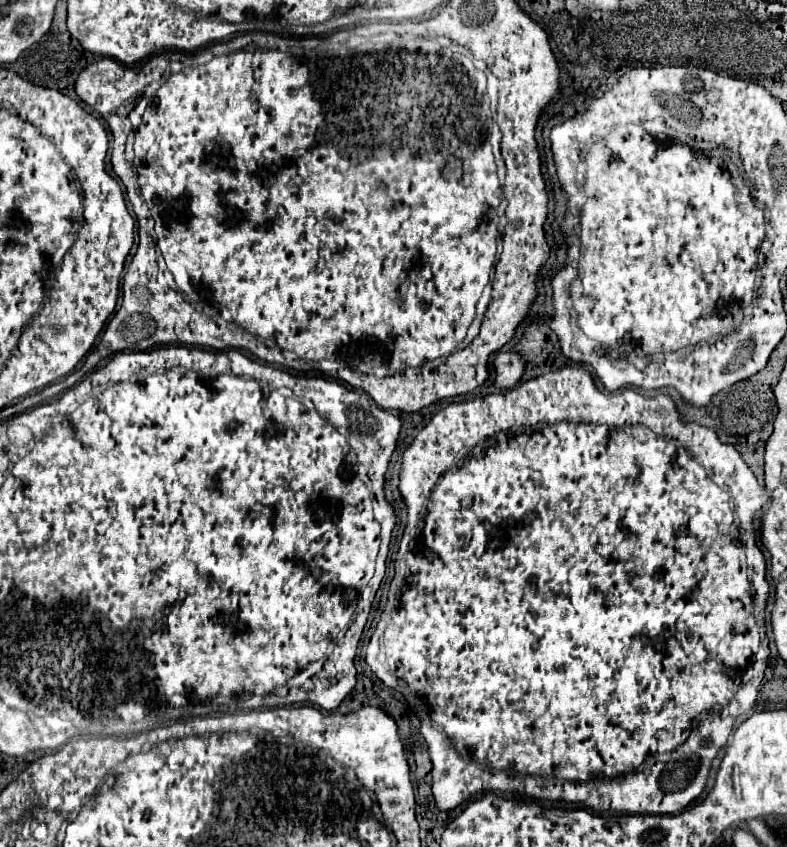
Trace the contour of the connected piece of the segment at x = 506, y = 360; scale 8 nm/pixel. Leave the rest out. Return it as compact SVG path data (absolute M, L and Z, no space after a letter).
M503 352L497 354L493 366L495 366L495 386L511 388L521 380L527 360L519 352Z

